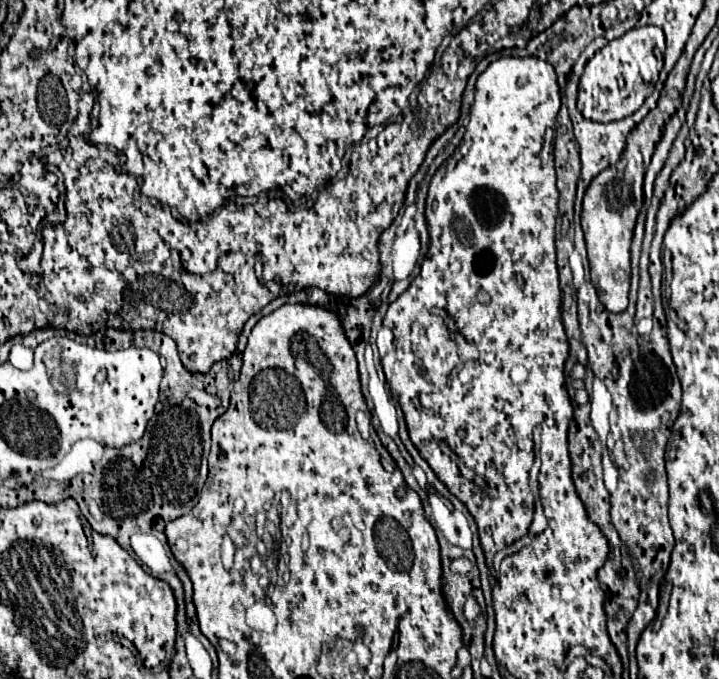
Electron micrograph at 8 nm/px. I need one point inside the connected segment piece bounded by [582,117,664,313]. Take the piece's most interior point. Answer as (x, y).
(612, 201)

